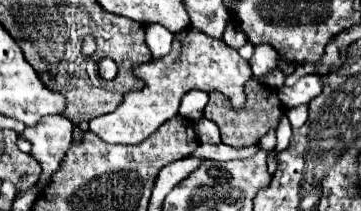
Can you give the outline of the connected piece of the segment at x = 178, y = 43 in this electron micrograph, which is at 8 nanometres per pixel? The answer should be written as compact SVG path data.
M185 28L183 32L177 32L173 40L173 48L165 58L135 66L135 72L139 78L145 80L145 88L128 93L115 112L97 116L95 120L89 122L89 130L95 132L105 142L113 142L113 144L143 142L163 122L167 122L171 116L177 116L183 94L187 94L193 88L205 92L217 90L229 98L233 108L241 108L245 102L243 84L253 76L247 60L243 60L237 54L237 50L229 48L223 40L205 36L195 28Z

